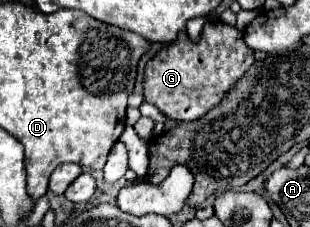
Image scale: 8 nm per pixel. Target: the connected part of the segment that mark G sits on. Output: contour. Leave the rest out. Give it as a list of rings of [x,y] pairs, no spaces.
[[[208,21],[200,43],[180,33],[176,43],[158,51],[144,71],[144,101],[156,105],[174,121],[192,121],[216,107],[232,83],[240,79],[254,63],[252,49],[244,43],[242,33],[222,21]]]

